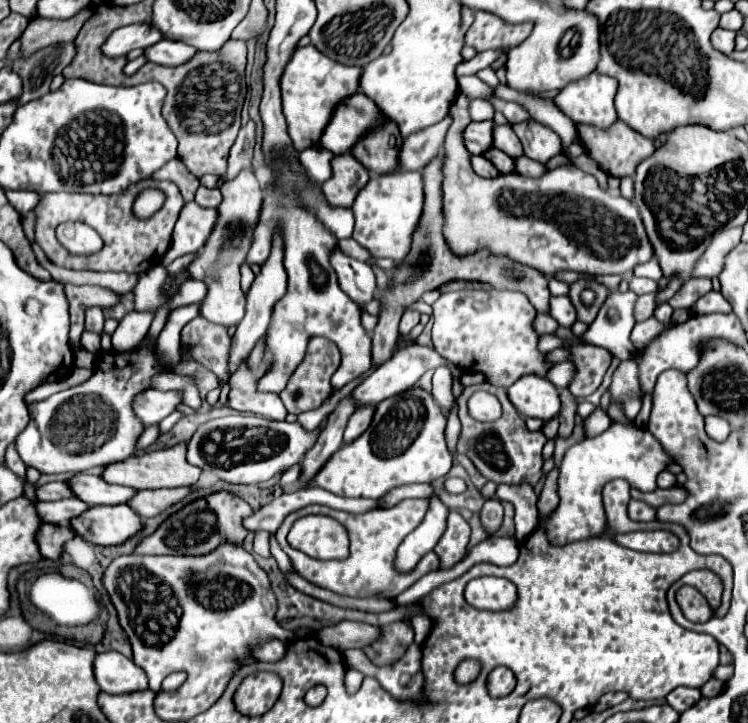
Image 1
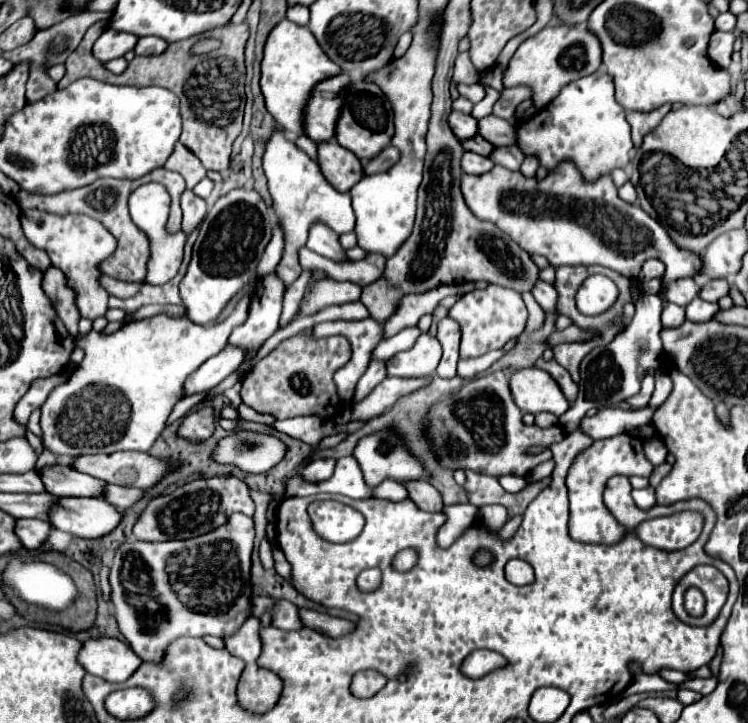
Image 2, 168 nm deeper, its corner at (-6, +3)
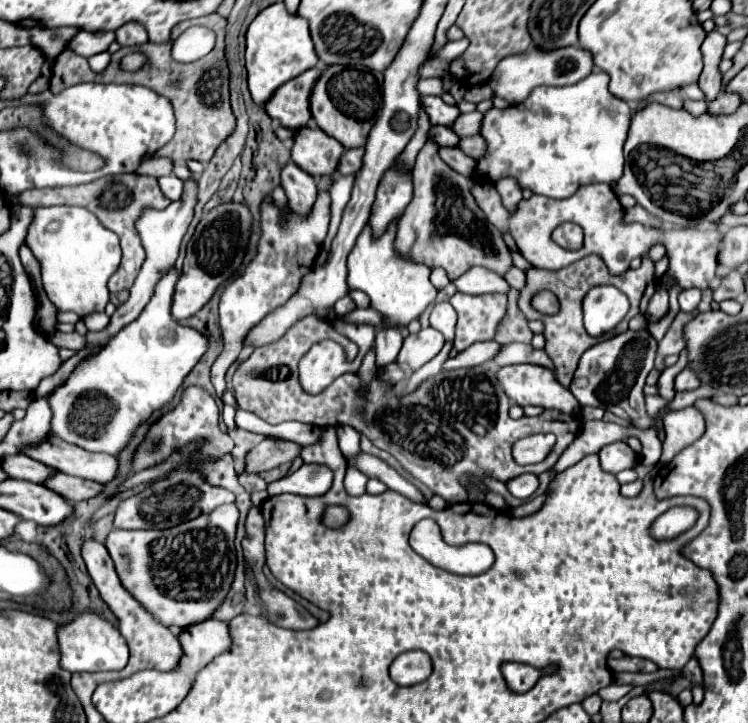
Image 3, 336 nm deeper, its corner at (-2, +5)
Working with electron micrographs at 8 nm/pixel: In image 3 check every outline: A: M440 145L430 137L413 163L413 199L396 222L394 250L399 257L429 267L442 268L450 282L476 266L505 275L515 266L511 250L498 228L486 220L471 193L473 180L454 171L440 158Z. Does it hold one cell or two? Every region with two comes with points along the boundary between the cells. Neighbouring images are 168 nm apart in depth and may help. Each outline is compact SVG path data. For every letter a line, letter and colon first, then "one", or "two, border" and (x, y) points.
A: one

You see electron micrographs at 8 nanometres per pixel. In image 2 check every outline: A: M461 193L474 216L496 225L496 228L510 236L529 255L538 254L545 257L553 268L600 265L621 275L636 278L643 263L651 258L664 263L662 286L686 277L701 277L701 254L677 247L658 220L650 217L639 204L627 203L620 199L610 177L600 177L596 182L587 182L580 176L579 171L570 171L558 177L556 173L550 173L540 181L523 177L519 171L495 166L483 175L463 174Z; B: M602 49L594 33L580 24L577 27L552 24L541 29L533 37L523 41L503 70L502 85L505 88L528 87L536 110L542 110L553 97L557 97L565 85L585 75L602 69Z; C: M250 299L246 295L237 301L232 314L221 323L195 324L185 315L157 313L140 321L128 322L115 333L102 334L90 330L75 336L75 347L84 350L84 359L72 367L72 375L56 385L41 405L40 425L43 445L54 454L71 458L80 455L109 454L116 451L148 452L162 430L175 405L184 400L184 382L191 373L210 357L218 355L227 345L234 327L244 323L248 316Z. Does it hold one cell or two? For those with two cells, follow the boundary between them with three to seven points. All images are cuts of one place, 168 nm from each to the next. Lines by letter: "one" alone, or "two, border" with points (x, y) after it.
A: one
B: one
C: one

